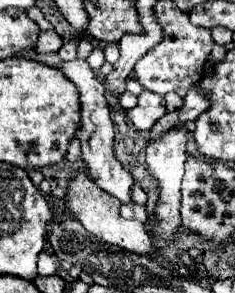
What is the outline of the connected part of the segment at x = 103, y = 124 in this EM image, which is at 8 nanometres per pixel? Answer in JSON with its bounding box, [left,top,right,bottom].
[23,48,133,204]

